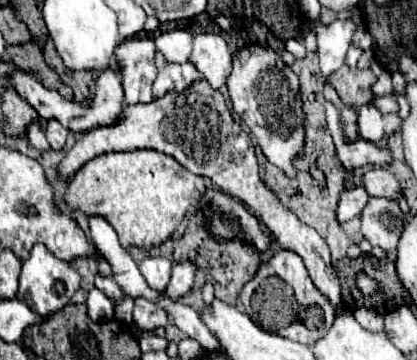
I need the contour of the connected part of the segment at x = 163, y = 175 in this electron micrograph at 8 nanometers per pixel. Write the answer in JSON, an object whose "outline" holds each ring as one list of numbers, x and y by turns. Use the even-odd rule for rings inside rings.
{"outline":[[132,150,132,152,108,152,100,154,92,160,88,160,70,180,70,186,66,190,66,202,72,208,78,208,86,214,98,214,104,216,116,230,120,244,124,248,138,246,138,248,152,248,162,242,166,242,174,230,176,224,184,220,188,212,196,212,200,198,206,190,206,178,200,178,174,158,168,158,168,154,160,154,158,150]]}

